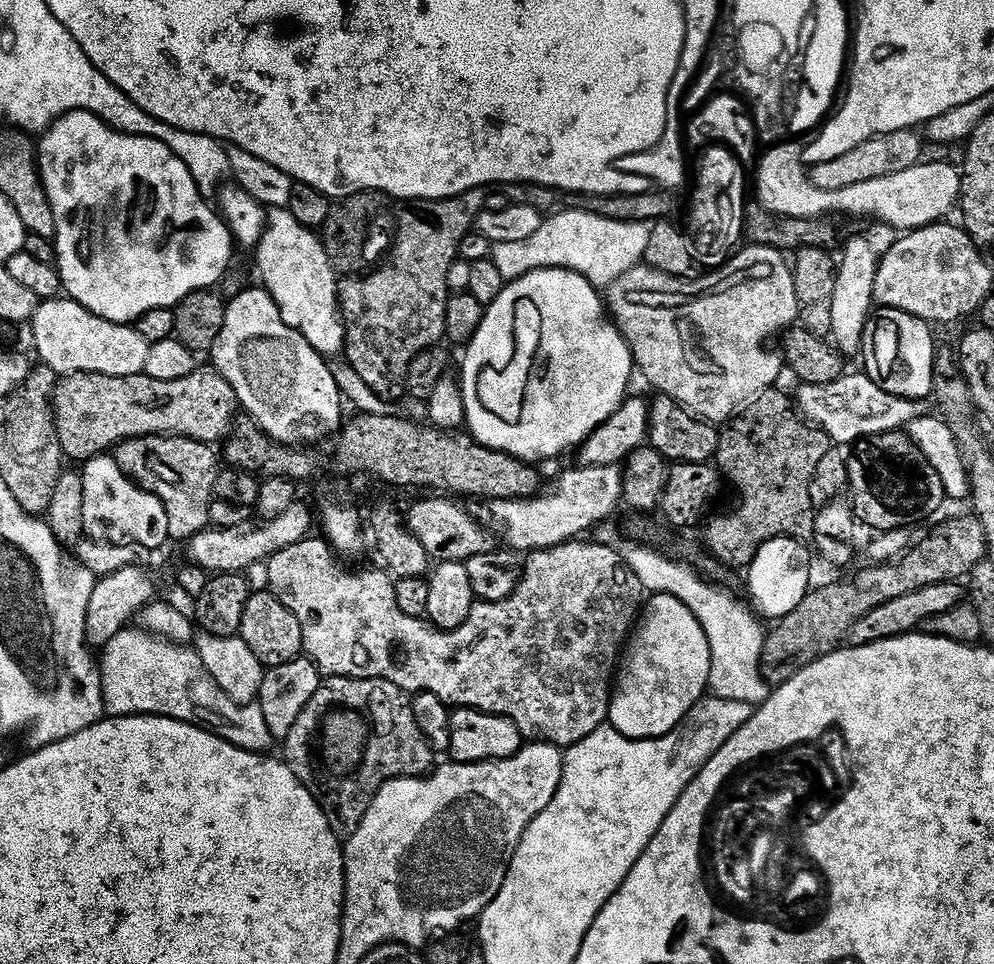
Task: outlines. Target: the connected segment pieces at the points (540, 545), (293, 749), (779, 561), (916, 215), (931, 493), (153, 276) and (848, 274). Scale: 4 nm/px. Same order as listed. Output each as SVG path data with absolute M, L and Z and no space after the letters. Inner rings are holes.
M619 465L604 466L577 466L562 473L556 484L548 483L540 493L529 496L526 499L494 500L489 503L490 514L493 520L500 526L504 536L513 551L527 554L538 549L553 548L570 540L577 539L588 533L600 523L609 521L612 515L620 507L624 495L623 469Z
M328 676L320 689L306 702L298 722L282 742L283 763L315 796L320 809L330 822L330 830L342 842L348 841L358 830L366 810L372 805L377 789L388 780L401 776L422 776L434 768L434 753L414 718L409 693L389 680L355 680L349 676Z
M779 536L766 542L758 550L750 567L747 569L748 588L752 591L752 600L755 611L761 617L769 616L772 622L783 619L804 598L813 587L812 558L813 553L808 553L809 545L803 540L795 540L792 536Z
M788 148L772 152L762 168L760 196L768 206L768 213L782 218L832 218L836 216L869 216L872 220L881 220L892 228L913 230L930 224L939 224L960 203L960 178L962 172L955 163L927 164L921 162L902 170L898 174L889 174L882 178L870 178L870 182L857 182L854 186L845 186L842 190L819 190L807 174L802 160L788 158ZM788 160L794 160L790 168Z
M903 431L883 432L860 439L854 444L856 453L847 457L848 483L852 498L850 504L861 525L877 528L877 533L893 532L899 528L911 529L927 516L932 516L946 503L942 478L930 466L926 454Z
M68 112L52 123L51 128L43 133L38 140L38 163L40 165L40 181L44 183L46 194L50 198L50 206L54 210L56 235L55 267L60 273L60 283L63 291L86 310L90 310L98 318L106 318L115 324L131 325L139 320L142 314L159 308L175 309L183 305L188 297L215 289L216 283L228 272L232 264L232 248L234 241L232 231L222 221L215 207L207 204L205 193L196 185L195 178L190 174L186 162L170 150L160 140L152 136L131 136L129 132L120 132L116 128L99 120L92 112Z
M852 238L849 241L847 239L841 254L834 286L830 336L838 351L845 357L851 358L860 346L863 347L866 338L871 317L870 310L874 308L873 290L880 258L871 242L864 238Z

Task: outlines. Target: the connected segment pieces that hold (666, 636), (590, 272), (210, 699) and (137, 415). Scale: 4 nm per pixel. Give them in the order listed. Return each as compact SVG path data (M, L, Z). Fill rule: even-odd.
M668 593L649 595L614 676L607 723L628 740L654 740L664 736L677 728L685 714L704 699L710 664L710 643L695 614ZM667 680L672 688L684 688L681 704L664 704Z
M561 209L560 213L548 216L538 232L535 232L525 242L500 243L493 245L491 259L498 266L506 282L517 280L528 273L536 272L544 268L569 268L572 272L580 273L587 281L598 290L606 290L618 280L624 273L632 268L637 268L644 260L646 248L650 244L652 224L650 222L626 222L614 221L590 213L588 211Z
M129 626L122 629L114 638L103 645L104 657L99 657L100 677L102 678L102 694L104 695L104 711L113 716L168 716L171 720L181 720L187 724L199 724L200 727L216 733L247 752L267 753L268 747L274 744L270 734L270 726L266 726L266 718L262 718L259 703L239 704L234 702L214 682L210 670L202 662L195 647L185 646L173 639L165 639L140 626Z
M211 366L197 367L194 374L186 374L186 378L174 378L174 382L162 382L158 378L150 378L143 374L139 376L107 376L106 374L94 374L93 372L75 372L63 377L57 383L54 411L56 414L56 428L60 431L60 447L63 448L65 457L69 461L80 460L79 462L87 462L93 460L95 456L115 449L116 445L123 442L123 440L138 438L139 436L189 436L195 440L201 440L203 444L215 445L216 440L221 439L220 441L223 441L233 431L234 421L232 422L232 419L235 418L236 412L238 413L238 401L230 382L226 382L224 375Z

